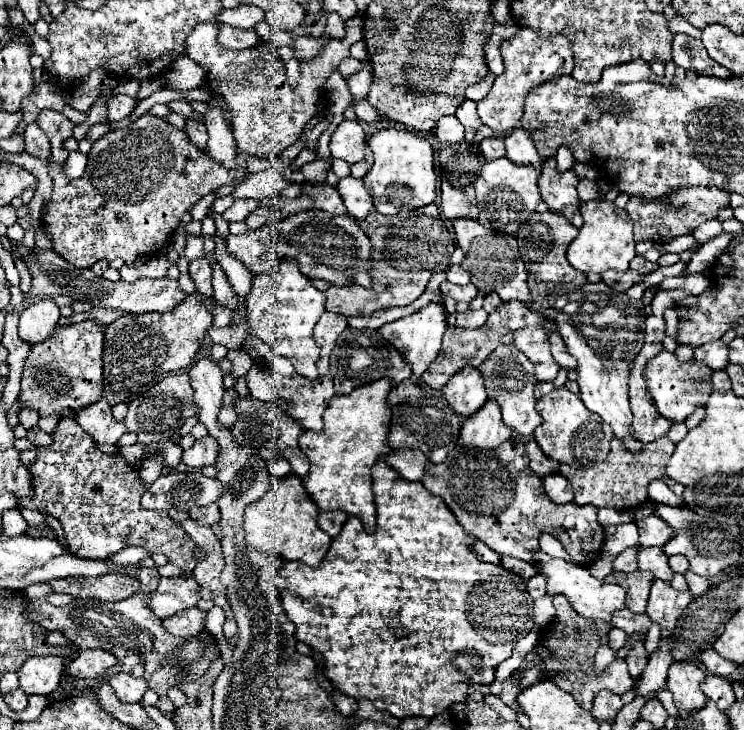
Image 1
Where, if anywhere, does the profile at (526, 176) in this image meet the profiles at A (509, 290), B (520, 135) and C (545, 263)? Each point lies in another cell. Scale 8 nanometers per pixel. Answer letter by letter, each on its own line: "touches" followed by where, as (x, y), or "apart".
A: touches (495, 230)
B: touches (521, 164)
C: touches (523, 223)

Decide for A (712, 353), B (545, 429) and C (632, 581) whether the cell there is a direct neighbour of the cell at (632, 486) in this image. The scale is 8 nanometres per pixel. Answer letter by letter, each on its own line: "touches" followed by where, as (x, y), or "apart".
A: apart
B: touches (594, 464)
C: apart

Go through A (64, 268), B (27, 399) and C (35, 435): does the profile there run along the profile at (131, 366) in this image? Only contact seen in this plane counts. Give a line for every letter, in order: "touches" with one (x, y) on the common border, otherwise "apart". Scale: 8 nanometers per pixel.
A: touches (157, 311)
B: touches (102, 359)
C: apart

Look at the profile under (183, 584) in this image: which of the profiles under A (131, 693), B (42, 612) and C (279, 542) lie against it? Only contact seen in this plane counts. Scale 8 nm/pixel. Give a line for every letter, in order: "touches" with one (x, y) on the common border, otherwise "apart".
A: apart
B: touches (146, 602)
C: apart

